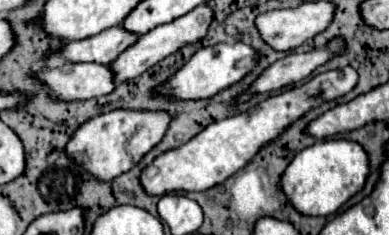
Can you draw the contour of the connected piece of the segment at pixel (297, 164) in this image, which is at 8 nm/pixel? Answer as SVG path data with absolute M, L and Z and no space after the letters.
M324 140L304 148L292 162L288 170L280 176L280 188L288 196L290 204L308 216L332 214L342 204L346 204L366 182L368 176L368 154L360 148L360 144L350 140Z

